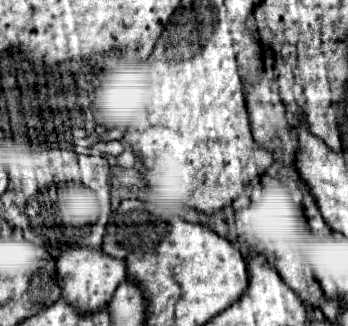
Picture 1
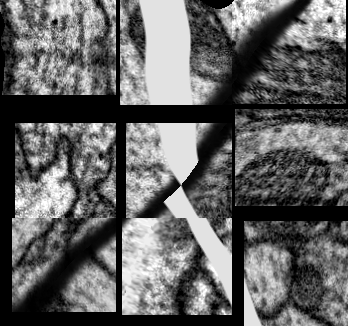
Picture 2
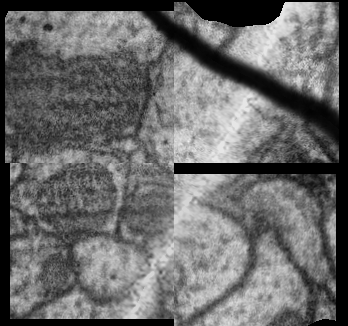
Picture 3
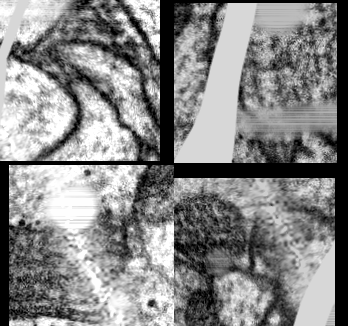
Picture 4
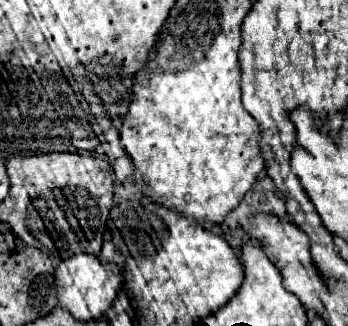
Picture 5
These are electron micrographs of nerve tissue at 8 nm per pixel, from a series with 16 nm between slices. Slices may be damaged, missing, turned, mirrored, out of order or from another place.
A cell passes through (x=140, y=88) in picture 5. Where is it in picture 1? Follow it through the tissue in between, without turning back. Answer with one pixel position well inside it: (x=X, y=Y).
(x=191, y=128)

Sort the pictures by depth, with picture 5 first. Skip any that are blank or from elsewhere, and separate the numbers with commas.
5, 4, 2, 3, 1

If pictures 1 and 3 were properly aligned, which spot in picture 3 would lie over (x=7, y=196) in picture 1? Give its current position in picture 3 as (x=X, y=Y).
(x=21, y=184)

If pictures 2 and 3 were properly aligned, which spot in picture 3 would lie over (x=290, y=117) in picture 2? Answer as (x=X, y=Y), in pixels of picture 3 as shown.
(x=81, y=142)

